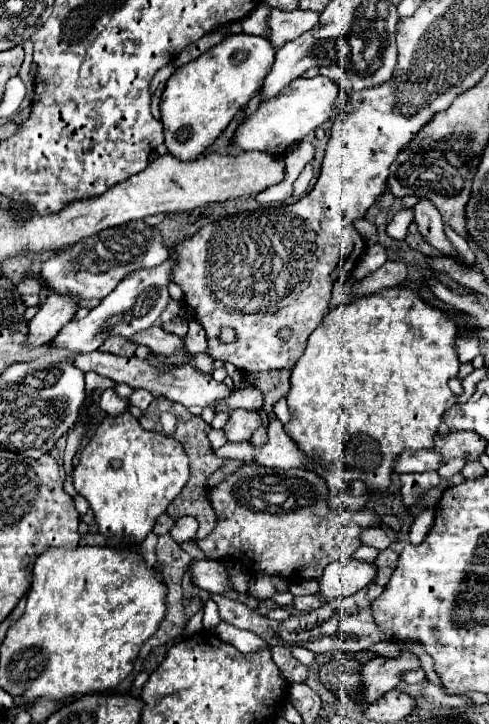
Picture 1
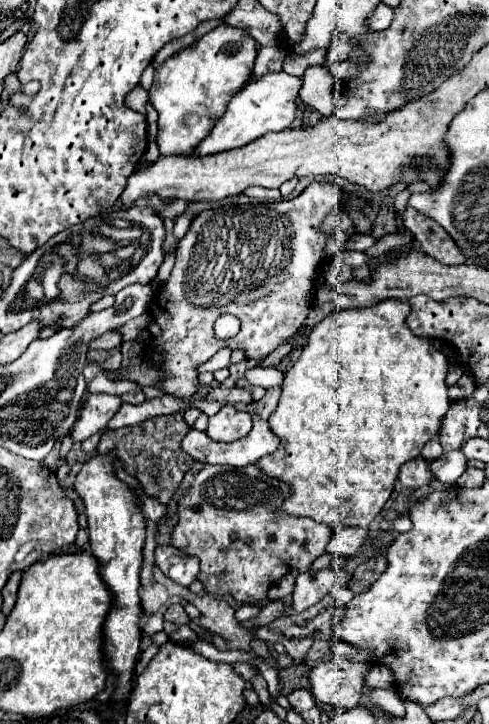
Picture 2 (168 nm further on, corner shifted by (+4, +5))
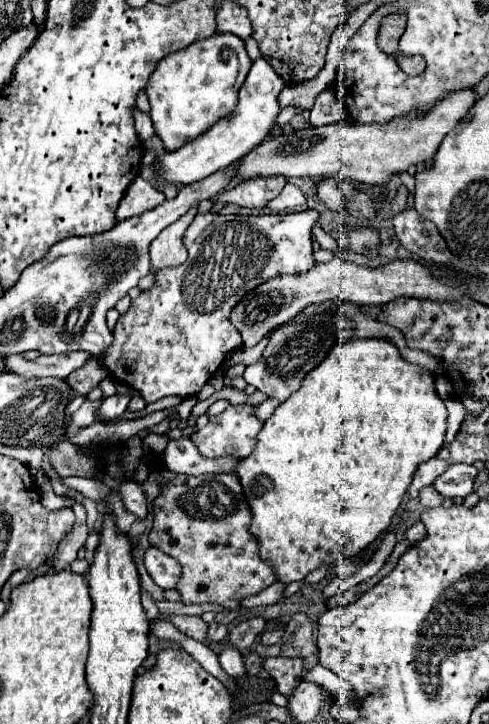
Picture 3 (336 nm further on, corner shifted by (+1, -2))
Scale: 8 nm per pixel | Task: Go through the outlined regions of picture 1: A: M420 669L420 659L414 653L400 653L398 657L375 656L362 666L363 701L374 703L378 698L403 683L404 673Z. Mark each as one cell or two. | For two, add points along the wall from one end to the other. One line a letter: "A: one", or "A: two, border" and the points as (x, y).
A: one

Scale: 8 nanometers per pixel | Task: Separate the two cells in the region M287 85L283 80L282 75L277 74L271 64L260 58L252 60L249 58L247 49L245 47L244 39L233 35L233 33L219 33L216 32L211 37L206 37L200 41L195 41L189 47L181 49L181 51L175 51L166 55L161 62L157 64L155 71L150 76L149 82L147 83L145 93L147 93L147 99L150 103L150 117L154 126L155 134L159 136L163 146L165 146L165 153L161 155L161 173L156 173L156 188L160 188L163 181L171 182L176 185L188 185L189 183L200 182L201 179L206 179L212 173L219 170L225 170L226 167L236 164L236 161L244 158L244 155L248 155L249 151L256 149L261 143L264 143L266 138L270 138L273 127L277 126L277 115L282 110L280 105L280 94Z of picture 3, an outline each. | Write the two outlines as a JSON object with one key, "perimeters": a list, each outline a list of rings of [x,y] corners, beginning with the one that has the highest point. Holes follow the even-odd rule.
{"perimeters":[[[[219,32],[161,59],[150,76],[145,93],[155,134],[165,149],[180,149],[228,117],[237,106],[239,91],[252,65],[244,39],[233,33]]],[[[265,58],[253,60],[239,91],[237,106],[228,117],[221,119],[180,149],[165,150],[161,155],[162,172],[156,173],[156,188],[160,188],[164,180],[176,185],[200,182],[212,173],[236,164],[249,151],[264,143],[266,138],[271,137],[273,127],[277,126],[277,115],[282,110],[280,94],[286,85],[282,75],[277,74]]]]}

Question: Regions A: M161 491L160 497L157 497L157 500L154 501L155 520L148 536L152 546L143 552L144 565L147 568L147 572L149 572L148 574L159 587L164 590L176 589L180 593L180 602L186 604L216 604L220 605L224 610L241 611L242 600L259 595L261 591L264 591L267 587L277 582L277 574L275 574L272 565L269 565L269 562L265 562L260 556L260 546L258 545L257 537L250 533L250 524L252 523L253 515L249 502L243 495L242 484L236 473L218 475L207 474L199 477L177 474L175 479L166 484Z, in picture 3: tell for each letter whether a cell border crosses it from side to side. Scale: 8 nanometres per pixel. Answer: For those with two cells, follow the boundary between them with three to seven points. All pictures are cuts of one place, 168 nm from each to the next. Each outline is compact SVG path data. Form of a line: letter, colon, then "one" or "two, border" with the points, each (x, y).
A: two, border (151, 546), (156, 546), (172, 556), (180, 565), (180, 579), (176, 588)

